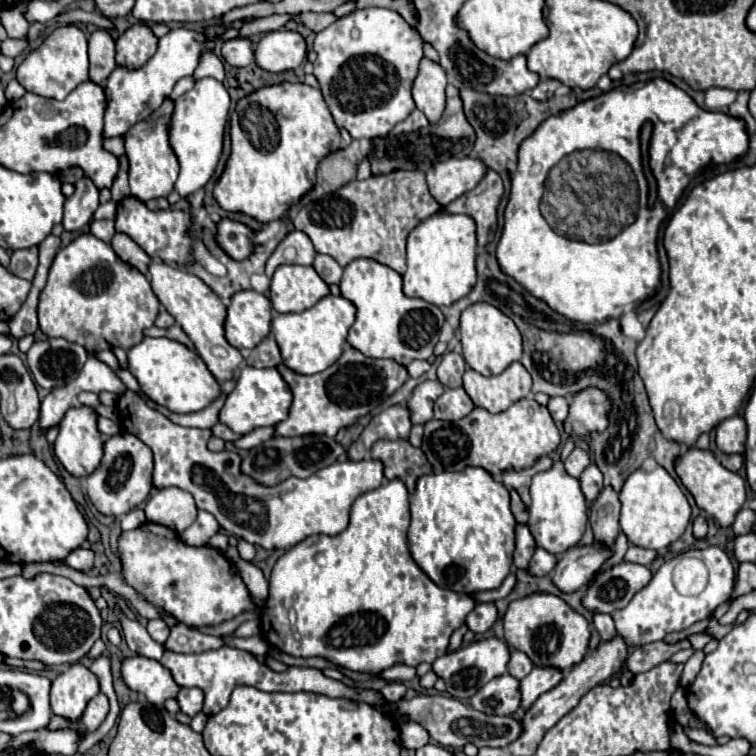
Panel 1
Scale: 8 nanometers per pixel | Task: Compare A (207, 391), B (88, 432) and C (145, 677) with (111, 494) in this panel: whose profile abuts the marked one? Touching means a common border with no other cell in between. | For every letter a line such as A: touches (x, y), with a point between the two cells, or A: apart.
A: apart
B: touches (100, 460)
C: apart

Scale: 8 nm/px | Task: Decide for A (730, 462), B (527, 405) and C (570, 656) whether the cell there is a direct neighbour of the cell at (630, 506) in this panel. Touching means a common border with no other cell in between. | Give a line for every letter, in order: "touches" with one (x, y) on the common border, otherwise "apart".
A: apart
B: apart
C: apart

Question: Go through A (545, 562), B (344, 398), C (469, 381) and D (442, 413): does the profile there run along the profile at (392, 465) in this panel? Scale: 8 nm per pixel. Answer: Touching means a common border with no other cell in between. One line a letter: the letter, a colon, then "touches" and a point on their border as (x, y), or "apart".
A: apart
B: apart
C: apart
D: apart

